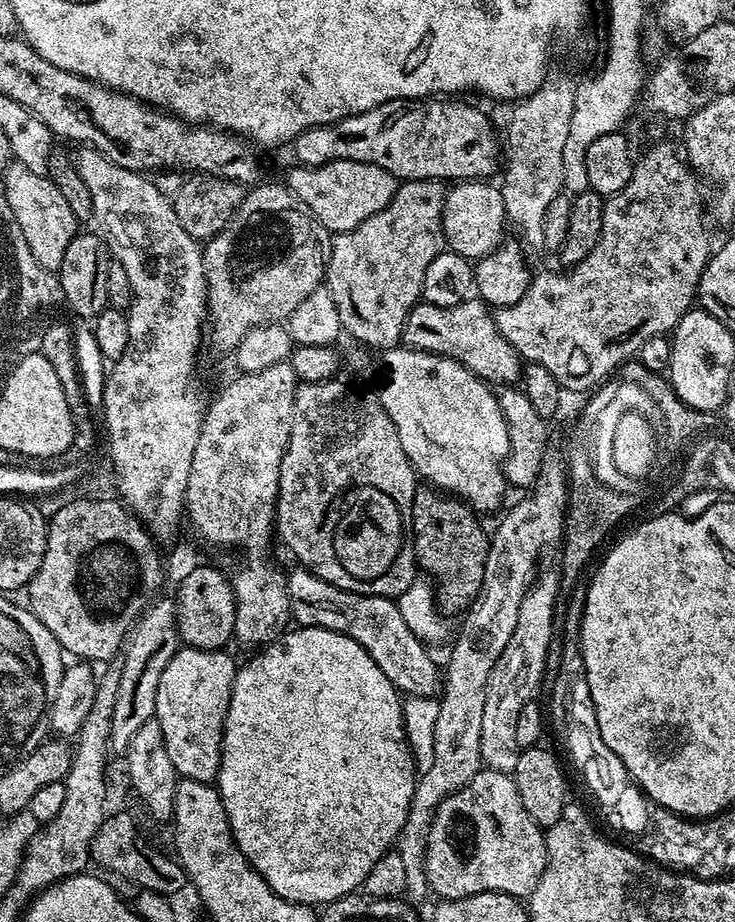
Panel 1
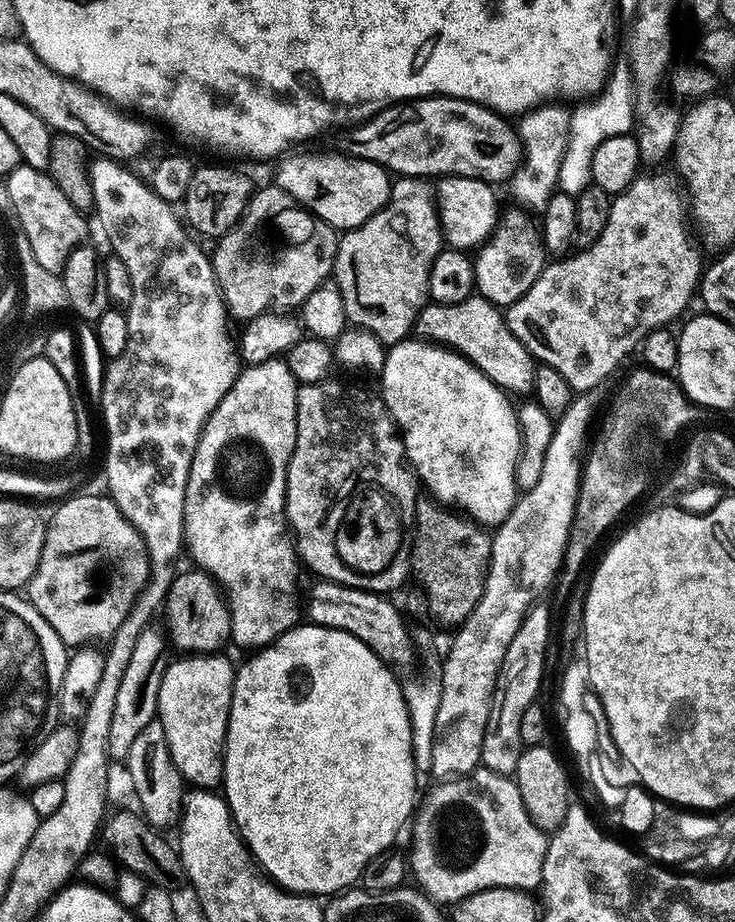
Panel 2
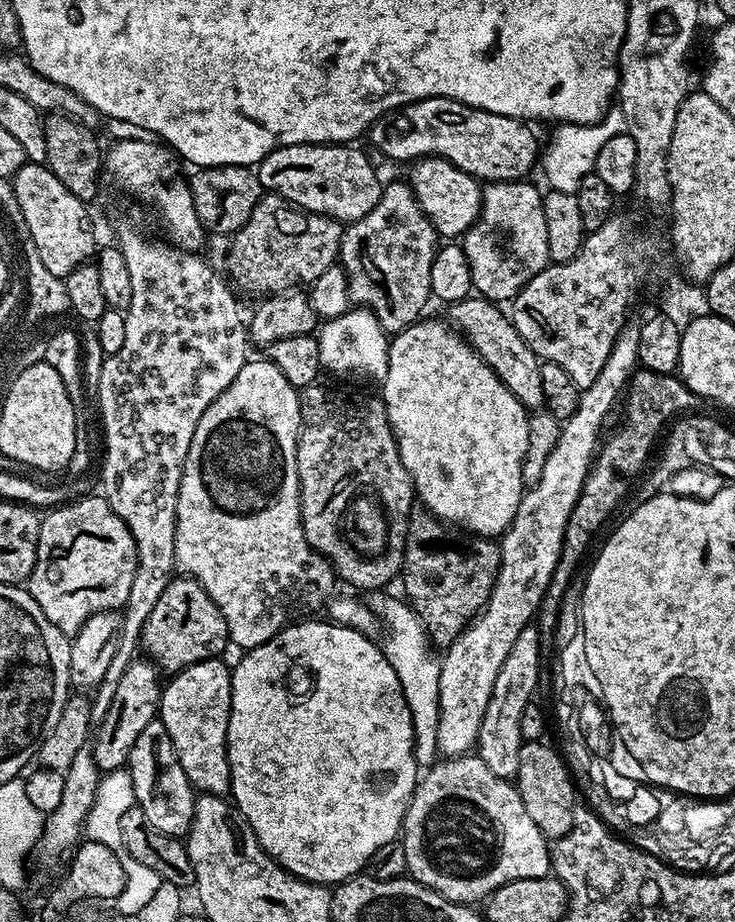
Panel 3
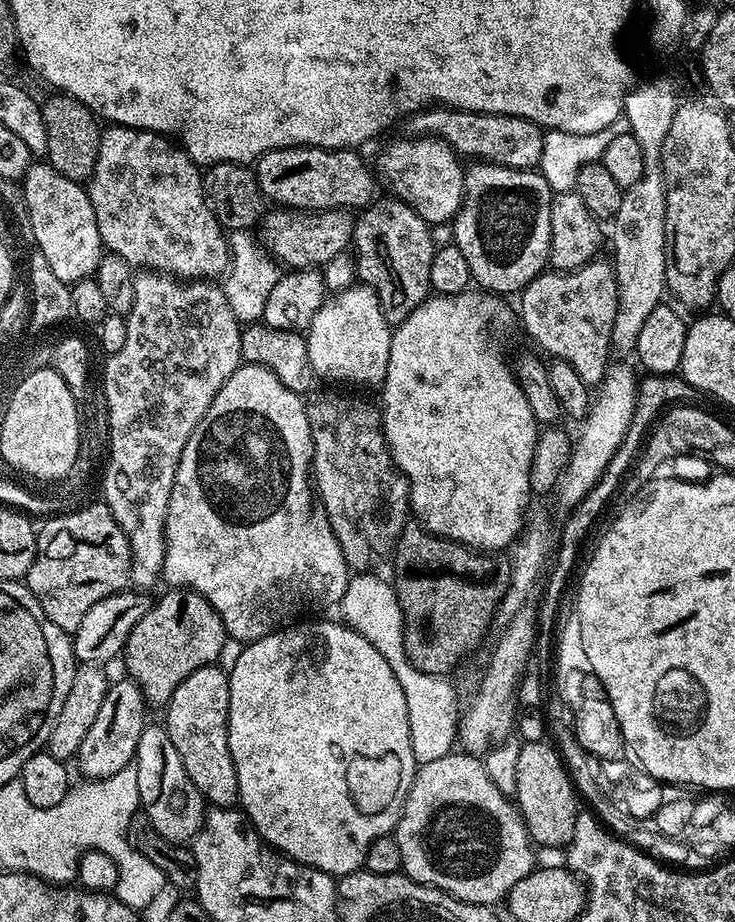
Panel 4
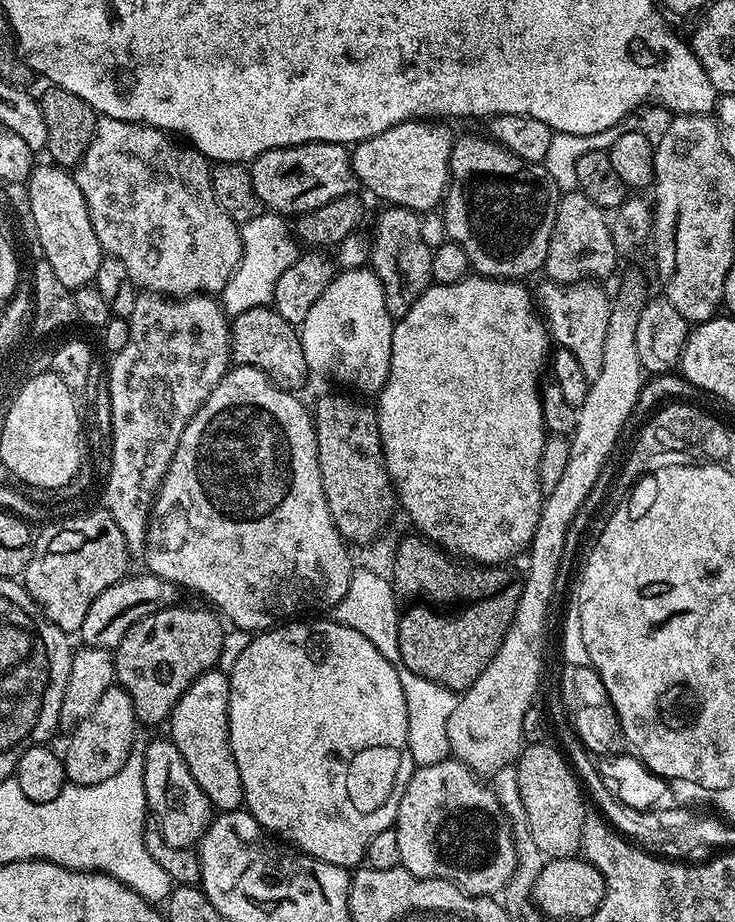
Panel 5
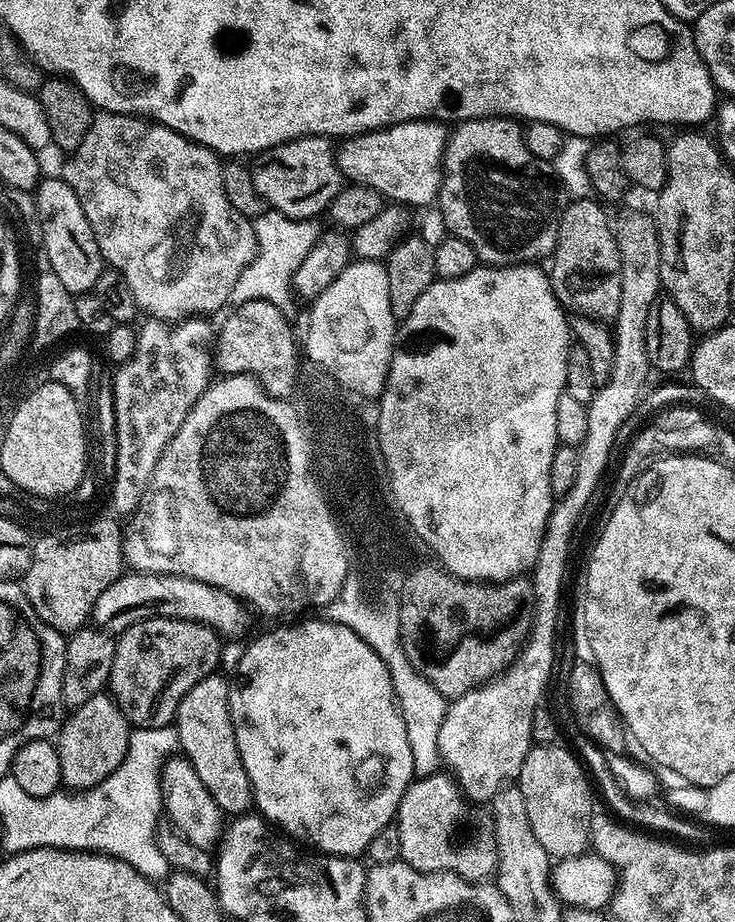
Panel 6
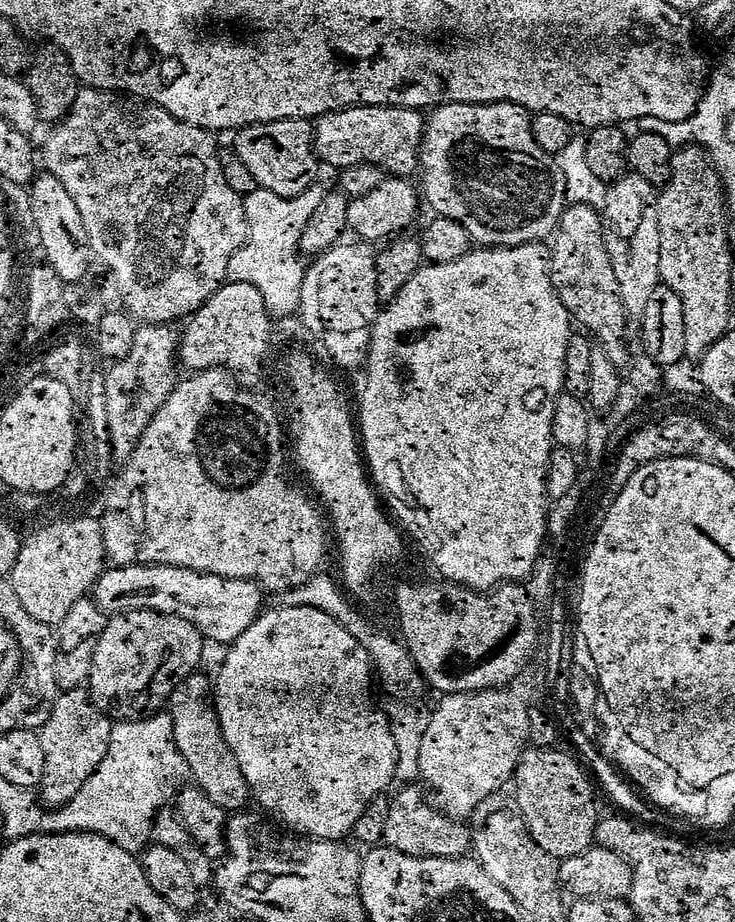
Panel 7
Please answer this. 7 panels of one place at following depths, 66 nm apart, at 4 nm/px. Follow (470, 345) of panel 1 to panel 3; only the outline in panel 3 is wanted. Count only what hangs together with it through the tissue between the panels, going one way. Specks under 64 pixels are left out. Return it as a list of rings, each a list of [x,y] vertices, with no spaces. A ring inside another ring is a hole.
[[[473,294],[466,300],[459,300],[457,304],[447,305],[446,320],[451,327],[455,328],[465,340],[471,344],[476,352],[490,366],[498,378],[522,402],[522,406],[529,410],[544,408],[544,394],[542,392],[541,359],[526,346],[522,334],[513,326],[507,311],[499,312],[497,305],[491,300],[484,299],[479,294]]]

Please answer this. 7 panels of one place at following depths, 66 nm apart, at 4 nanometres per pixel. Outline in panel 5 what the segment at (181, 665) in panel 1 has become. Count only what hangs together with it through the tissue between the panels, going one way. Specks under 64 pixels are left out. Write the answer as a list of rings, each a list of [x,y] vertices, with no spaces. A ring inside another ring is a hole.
[[[220,670],[204,672],[178,698],[172,707],[170,739],[182,754],[194,782],[206,794],[213,809],[220,812],[234,812],[243,805],[244,787],[234,762],[234,754],[228,741],[228,693],[230,680]]]

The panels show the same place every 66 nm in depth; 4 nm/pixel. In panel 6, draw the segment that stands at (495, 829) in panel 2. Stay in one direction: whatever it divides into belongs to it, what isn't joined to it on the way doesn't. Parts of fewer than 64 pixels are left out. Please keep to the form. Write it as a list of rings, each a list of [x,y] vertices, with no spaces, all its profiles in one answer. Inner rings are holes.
[[[440,775],[413,779],[413,784],[400,792],[400,802],[394,808],[394,825],[401,846],[399,859],[420,872],[453,872],[467,880],[487,881],[493,875],[494,860],[484,853],[484,832],[480,829],[480,812],[476,809],[479,807],[460,791],[459,783],[451,775]]]

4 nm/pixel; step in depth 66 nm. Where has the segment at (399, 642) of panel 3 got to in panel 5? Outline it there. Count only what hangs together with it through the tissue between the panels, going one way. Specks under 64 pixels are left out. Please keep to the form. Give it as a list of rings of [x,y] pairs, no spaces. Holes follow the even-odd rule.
[[[355,567],[350,574],[350,586],[346,586],[346,594],[342,594],[342,598],[336,603],[334,619],[337,624],[362,634],[362,638],[366,638],[370,646],[374,646],[374,650],[378,650],[378,654],[386,658],[386,662],[396,667],[406,698],[408,752],[412,756],[413,765],[416,768],[434,766],[434,762],[449,759],[448,723],[458,696],[451,688],[434,684],[431,680],[414,674],[414,670],[410,670],[410,666],[404,663],[398,642],[400,609],[391,579],[387,575],[379,576],[368,568]]]

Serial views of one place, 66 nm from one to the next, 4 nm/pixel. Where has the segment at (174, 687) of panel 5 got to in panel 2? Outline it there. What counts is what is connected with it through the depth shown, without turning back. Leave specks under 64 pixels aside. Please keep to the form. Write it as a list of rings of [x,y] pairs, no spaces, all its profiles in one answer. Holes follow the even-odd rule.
[[[191,570],[192,572],[181,571],[172,580],[172,585],[168,591],[168,597],[164,599],[162,605],[162,617],[168,623],[166,629],[167,639],[174,649],[181,648],[179,651],[184,654],[216,654],[225,643],[229,643],[232,635],[230,626],[230,614],[228,613],[228,601],[224,599],[217,583],[203,570]]]

